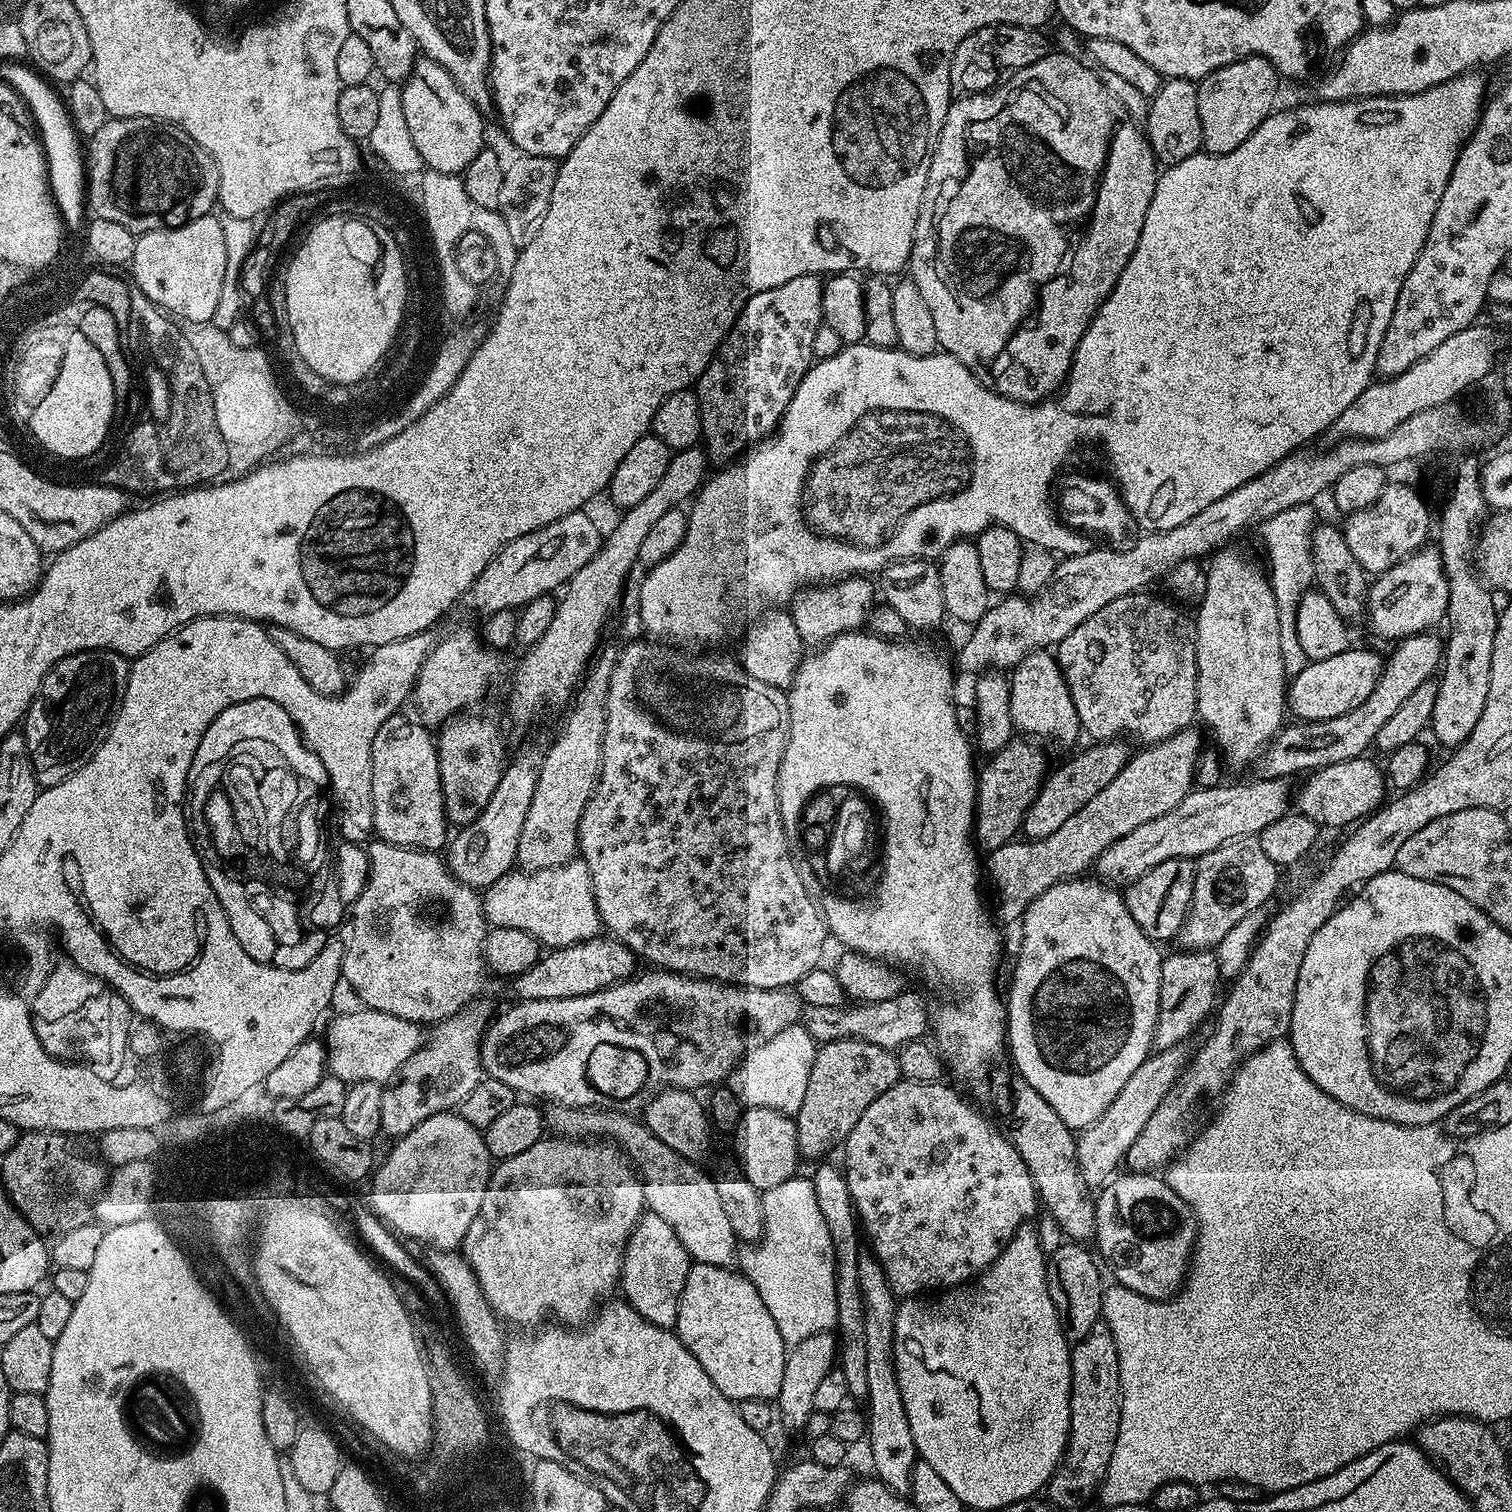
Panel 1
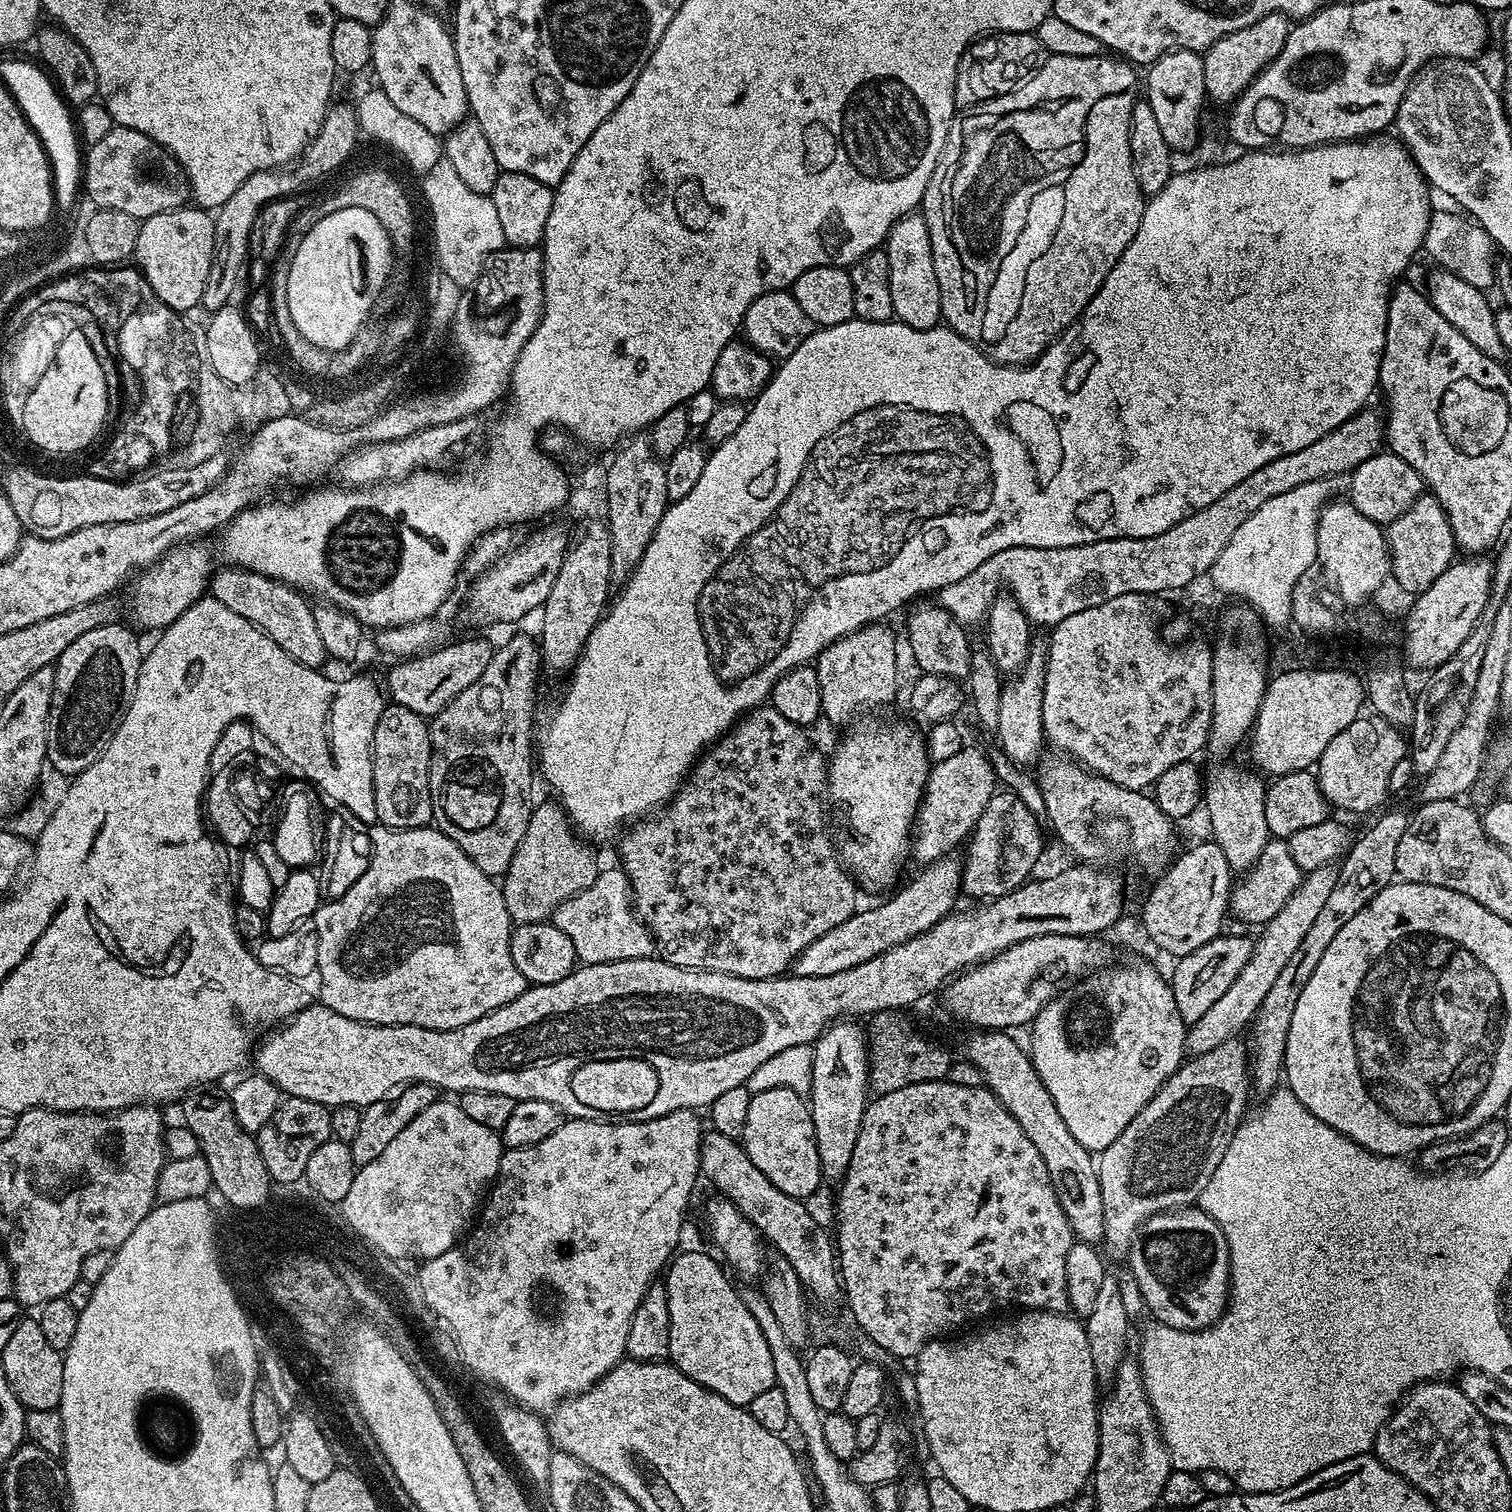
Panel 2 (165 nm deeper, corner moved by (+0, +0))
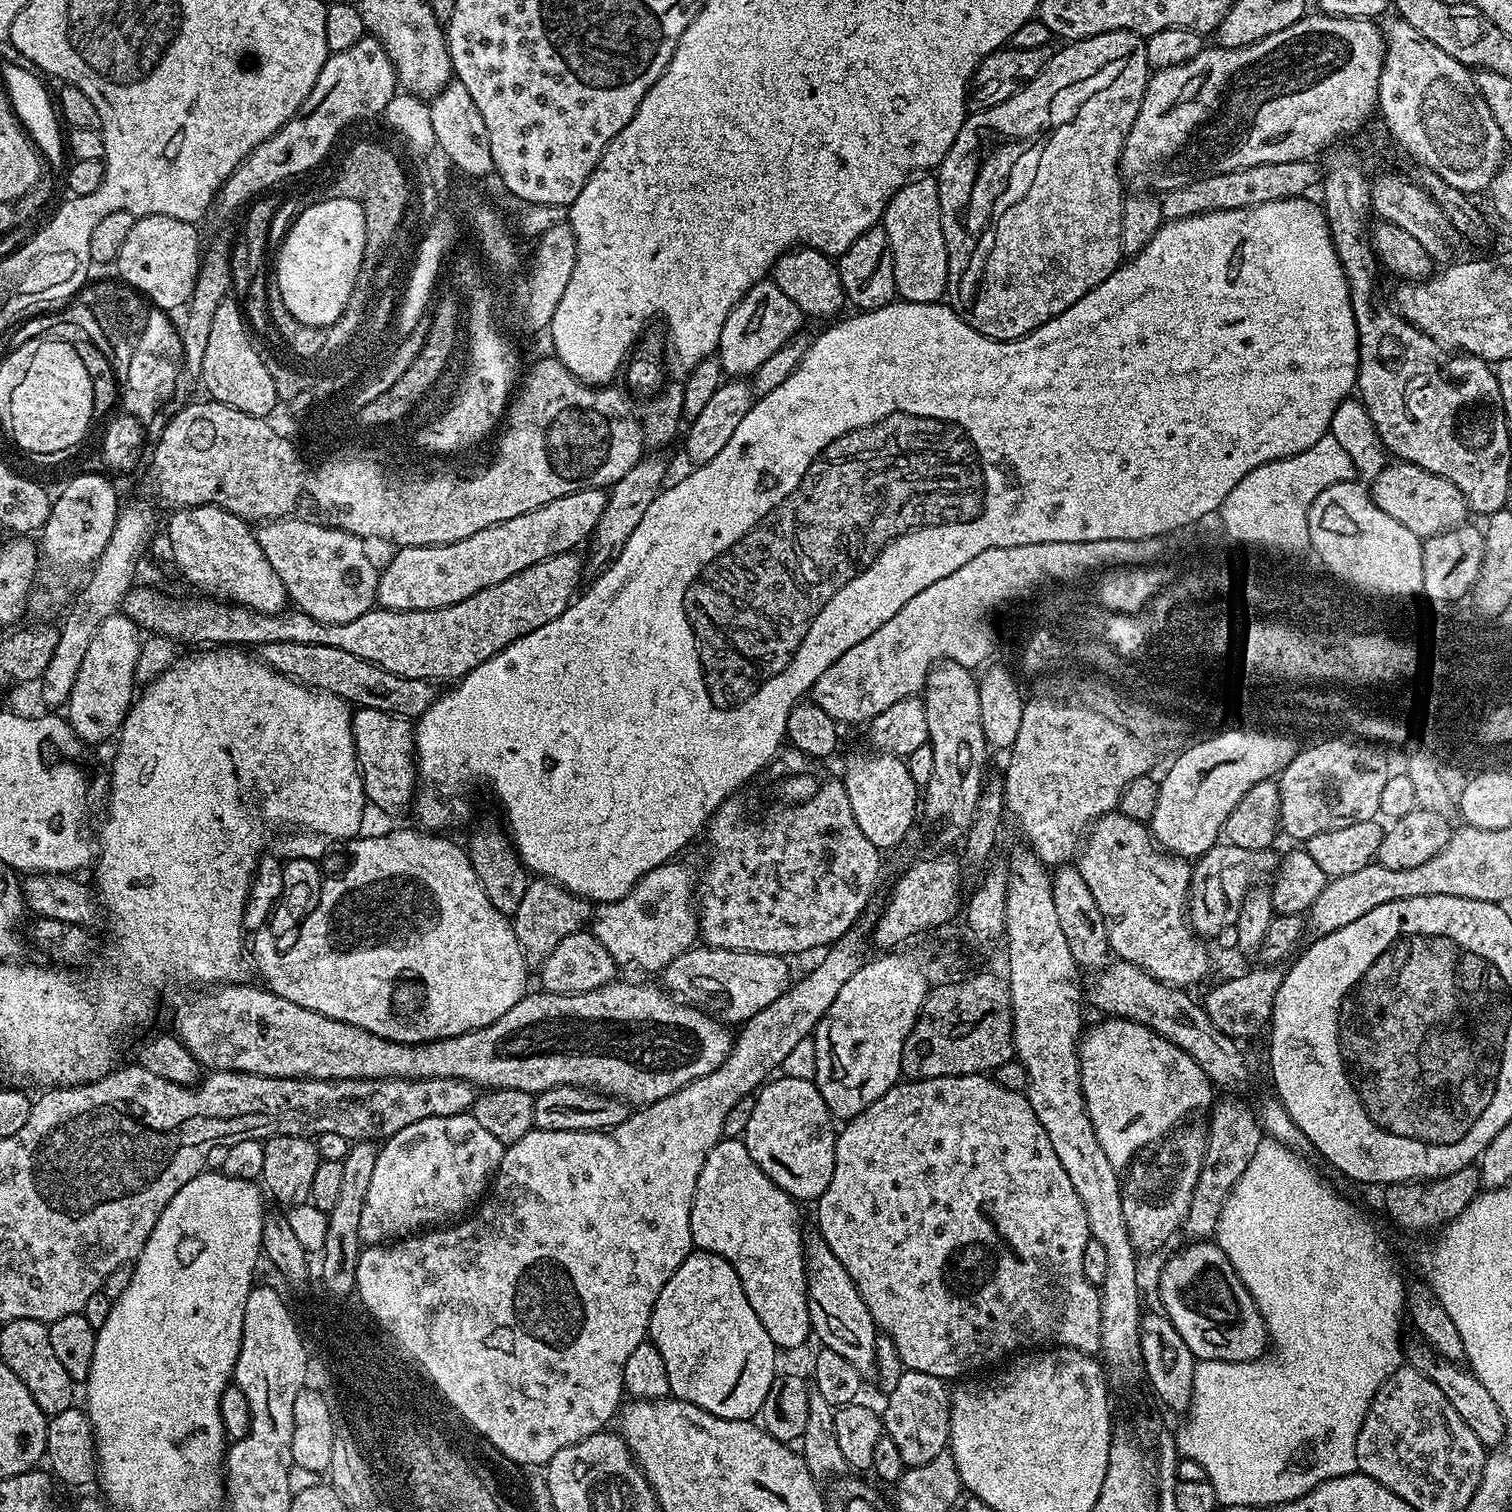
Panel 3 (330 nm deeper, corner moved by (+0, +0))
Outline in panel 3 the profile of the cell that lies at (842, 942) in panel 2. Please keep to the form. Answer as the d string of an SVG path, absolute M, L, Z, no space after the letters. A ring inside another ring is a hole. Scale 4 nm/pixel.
M693 946L664 968L662 984L677 1000L707 1012L725 1026L739 1026L788 991L788 963L774 954Z

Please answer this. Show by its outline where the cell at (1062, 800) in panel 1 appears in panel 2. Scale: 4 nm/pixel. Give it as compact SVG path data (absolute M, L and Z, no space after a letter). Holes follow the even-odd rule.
M997 790L990 802L986 802L986 810L967 841L968 853L962 856L963 895L995 898L1025 883L1044 852L1044 832L1040 824L1041 817L1031 813L1013 791Z

